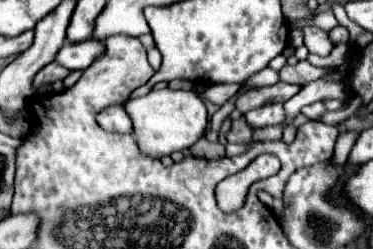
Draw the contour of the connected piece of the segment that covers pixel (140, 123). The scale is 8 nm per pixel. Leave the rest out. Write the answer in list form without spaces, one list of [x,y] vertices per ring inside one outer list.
[[[168,87],[162,91],[150,91],[144,97],[130,97],[126,111],[134,123],[134,137],[138,141],[138,147],[156,159],[174,151],[186,151],[204,135],[208,127],[206,105],[194,91],[172,91]]]

